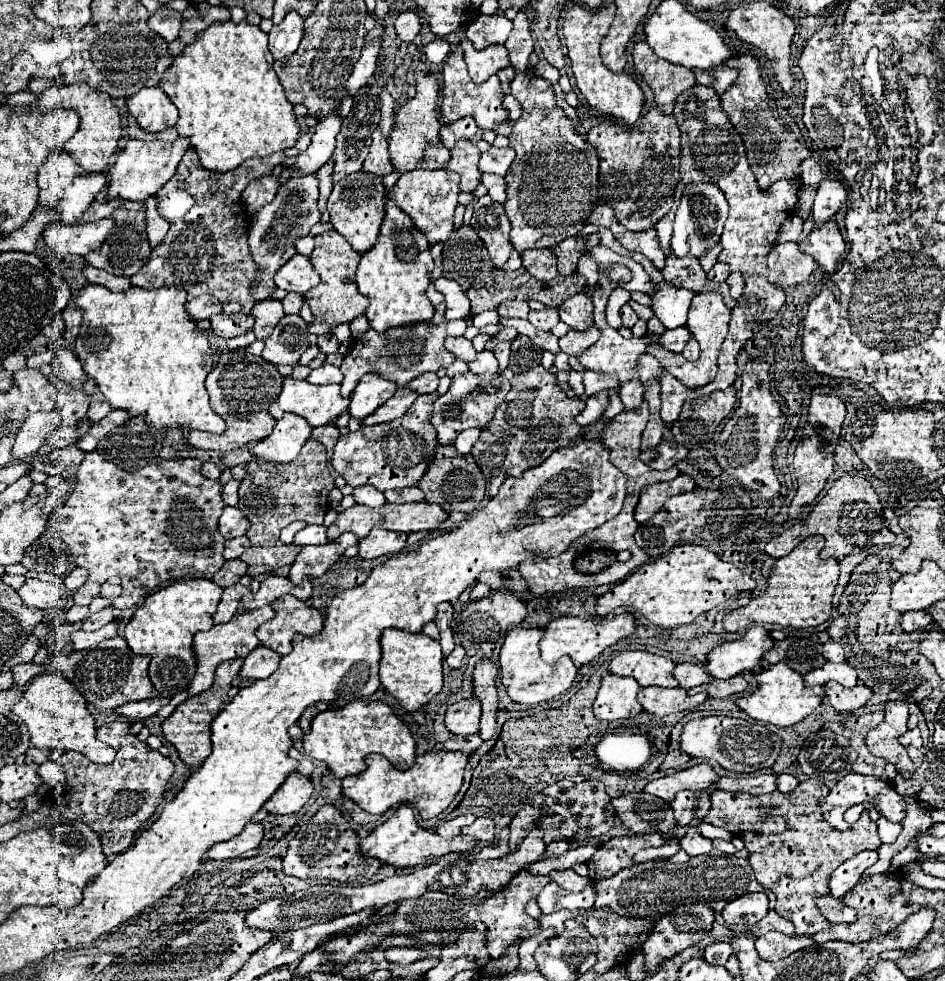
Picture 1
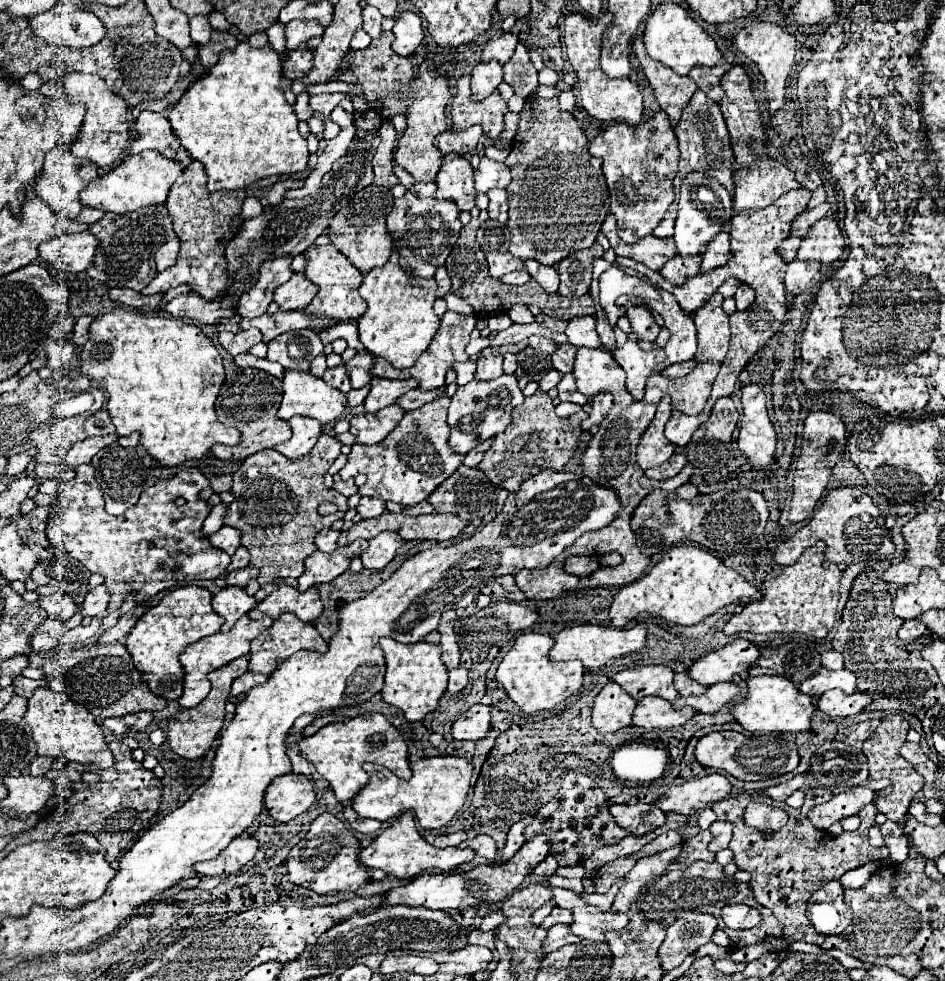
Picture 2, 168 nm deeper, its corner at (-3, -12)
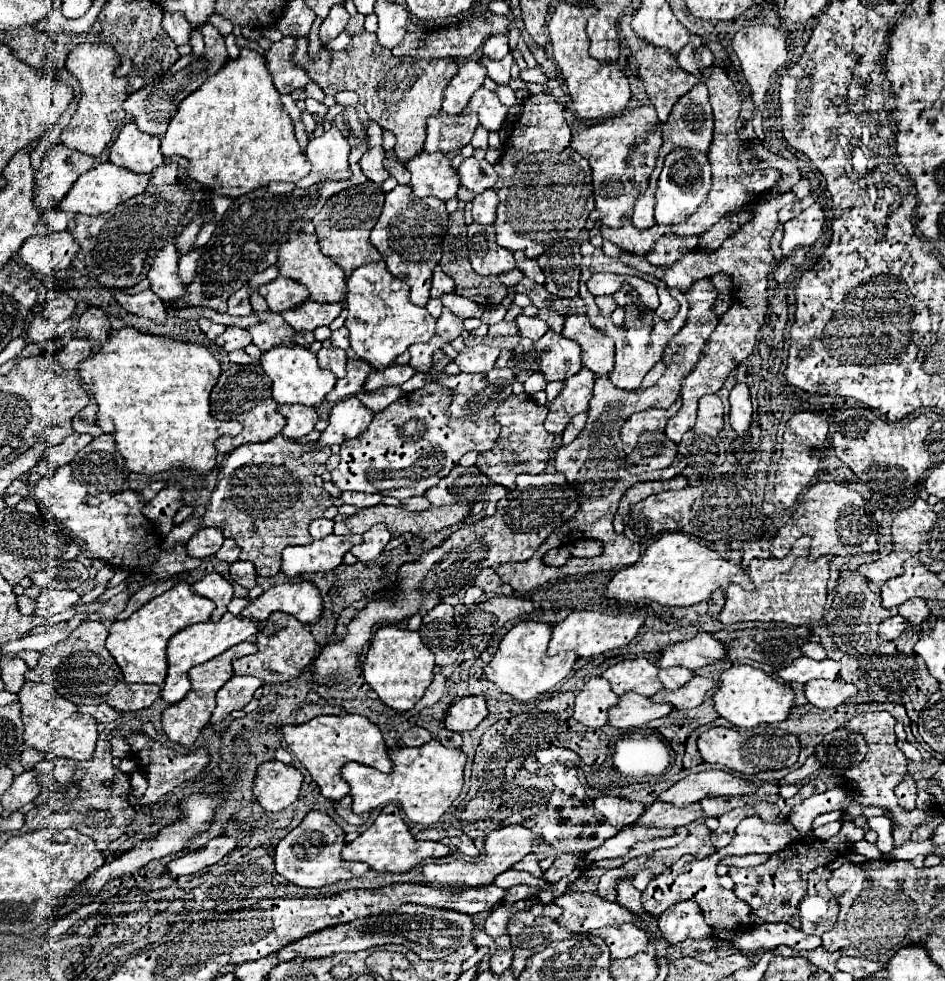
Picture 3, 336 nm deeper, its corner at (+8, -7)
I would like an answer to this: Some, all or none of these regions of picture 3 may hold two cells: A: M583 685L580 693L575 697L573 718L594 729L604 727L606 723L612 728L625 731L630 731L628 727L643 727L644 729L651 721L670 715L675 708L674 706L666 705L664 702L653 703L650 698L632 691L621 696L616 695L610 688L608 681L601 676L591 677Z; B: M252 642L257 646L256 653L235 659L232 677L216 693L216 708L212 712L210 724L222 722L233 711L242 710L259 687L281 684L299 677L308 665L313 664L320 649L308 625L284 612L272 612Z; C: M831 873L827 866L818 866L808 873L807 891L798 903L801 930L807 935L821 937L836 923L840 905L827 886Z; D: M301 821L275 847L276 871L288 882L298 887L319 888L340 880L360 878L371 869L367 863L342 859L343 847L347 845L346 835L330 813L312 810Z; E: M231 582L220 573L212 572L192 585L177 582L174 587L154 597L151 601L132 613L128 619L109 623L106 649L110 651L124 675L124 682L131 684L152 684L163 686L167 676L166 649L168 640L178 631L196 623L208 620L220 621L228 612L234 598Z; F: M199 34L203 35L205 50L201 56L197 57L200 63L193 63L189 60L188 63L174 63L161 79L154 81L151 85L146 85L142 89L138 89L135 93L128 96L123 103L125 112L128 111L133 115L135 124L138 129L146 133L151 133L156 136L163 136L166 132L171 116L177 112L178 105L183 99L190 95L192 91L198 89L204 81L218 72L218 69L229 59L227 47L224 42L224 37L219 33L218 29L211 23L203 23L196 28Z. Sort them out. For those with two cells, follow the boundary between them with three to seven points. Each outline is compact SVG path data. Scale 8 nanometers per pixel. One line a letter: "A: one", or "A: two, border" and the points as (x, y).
A: two, border (619, 696), (617, 703), (608, 710), (608, 723)
B: two, border (233, 673), (257, 676), (263, 684)
C: one
D: one
E: two, border (191, 585), (190, 588), (194, 592), (208, 598), (214, 604), (210, 615), (211, 619)
F: one

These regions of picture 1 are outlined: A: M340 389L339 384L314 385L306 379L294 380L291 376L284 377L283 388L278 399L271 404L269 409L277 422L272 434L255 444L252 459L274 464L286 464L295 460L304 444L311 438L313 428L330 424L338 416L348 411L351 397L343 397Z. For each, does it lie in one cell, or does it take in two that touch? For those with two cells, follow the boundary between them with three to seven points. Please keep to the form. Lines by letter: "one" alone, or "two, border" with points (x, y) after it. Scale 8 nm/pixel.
A: two, border (277, 421), (287, 412), (291, 412), (301, 416), (312, 428)

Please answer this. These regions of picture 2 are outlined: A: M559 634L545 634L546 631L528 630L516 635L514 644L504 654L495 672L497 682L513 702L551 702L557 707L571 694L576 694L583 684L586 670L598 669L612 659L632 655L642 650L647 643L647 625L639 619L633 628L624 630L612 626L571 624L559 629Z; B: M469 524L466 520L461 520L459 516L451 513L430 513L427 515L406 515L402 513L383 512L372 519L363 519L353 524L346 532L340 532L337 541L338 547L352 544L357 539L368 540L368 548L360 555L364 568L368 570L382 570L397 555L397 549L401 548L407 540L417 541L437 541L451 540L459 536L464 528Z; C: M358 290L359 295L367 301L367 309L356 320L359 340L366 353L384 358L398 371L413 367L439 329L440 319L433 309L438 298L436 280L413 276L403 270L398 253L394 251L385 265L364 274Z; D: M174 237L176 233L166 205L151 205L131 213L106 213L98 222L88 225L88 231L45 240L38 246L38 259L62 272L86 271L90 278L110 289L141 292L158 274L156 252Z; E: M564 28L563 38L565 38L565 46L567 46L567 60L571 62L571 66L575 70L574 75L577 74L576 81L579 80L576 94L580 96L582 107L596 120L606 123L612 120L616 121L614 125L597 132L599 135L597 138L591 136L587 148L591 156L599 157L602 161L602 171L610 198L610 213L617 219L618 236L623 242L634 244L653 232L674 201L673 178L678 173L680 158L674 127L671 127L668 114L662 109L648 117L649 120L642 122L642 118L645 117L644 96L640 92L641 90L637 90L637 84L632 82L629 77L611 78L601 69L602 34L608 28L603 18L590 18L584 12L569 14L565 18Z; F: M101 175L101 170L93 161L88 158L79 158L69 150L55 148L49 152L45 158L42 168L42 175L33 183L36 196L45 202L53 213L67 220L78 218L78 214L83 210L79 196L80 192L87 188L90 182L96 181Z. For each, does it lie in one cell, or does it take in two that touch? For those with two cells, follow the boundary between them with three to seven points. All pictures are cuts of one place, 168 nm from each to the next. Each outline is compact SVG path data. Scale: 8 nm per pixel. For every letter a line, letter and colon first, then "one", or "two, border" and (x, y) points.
A: two, border (553, 634), (554, 642), (548, 649), (547, 656), (552, 661), (578, 660), (586, 668)
B: two, border (368, 541), (384, 530), (395, 531), (405, 541)
C: one
D: two, border (88, 230), (96, 239), (97, 245), (92, 263), (86, 271)
E: two, border (641, 122), (629, 124), (625, 121), (618, 121), (616, 123)
F: one

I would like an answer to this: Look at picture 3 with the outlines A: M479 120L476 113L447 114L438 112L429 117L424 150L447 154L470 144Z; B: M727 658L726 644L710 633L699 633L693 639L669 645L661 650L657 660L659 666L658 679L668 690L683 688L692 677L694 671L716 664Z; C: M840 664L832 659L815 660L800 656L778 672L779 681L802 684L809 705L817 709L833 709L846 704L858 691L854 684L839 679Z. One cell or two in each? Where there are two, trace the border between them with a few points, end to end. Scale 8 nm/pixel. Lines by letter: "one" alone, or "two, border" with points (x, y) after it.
A: one
B: two, border (659, 668), (676, 667), (678, 665), (689, 668), (693, 672)
C: two, border (838, 678), (833, 680), (816, 678), (804, 685)

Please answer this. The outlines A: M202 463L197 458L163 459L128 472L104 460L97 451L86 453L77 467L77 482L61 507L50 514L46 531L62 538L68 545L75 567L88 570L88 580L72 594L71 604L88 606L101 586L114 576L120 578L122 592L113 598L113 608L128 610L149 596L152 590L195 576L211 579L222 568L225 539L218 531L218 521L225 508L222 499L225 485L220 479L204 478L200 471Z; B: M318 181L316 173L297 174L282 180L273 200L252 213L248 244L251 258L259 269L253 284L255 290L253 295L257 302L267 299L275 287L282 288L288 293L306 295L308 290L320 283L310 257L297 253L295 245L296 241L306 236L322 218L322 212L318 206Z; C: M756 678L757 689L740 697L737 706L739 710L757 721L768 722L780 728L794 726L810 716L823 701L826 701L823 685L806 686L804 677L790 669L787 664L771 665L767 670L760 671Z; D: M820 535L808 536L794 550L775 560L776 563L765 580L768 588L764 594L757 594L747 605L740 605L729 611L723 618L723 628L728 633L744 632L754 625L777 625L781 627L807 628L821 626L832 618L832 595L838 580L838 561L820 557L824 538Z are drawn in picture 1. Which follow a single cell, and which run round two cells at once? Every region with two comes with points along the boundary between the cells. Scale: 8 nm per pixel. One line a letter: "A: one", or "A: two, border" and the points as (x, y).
A: one
B: two, border (296, 252), (273, 275), (272, 278), (275, 286)
C: one
D: one

